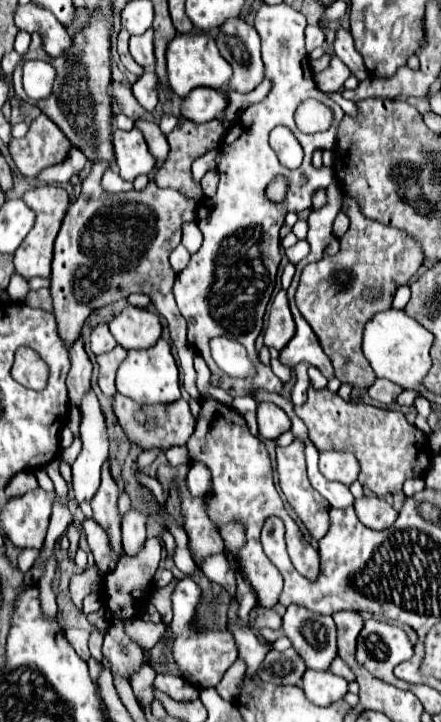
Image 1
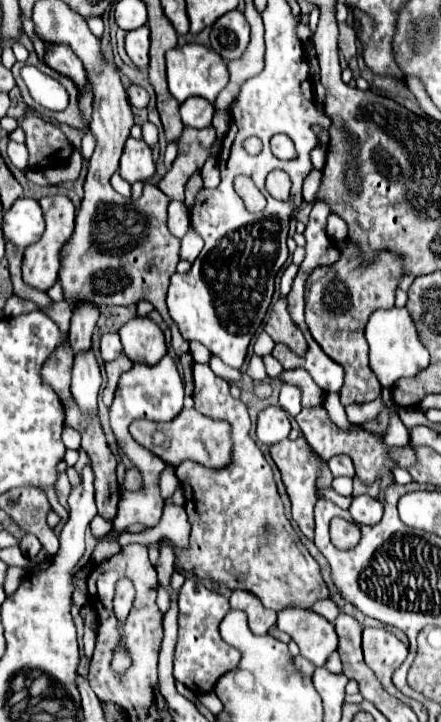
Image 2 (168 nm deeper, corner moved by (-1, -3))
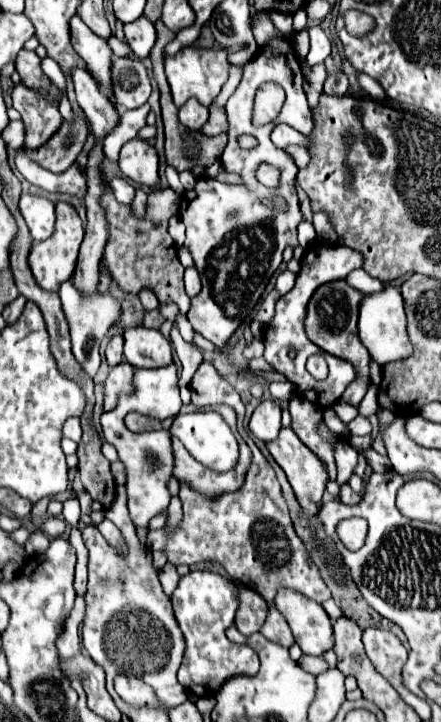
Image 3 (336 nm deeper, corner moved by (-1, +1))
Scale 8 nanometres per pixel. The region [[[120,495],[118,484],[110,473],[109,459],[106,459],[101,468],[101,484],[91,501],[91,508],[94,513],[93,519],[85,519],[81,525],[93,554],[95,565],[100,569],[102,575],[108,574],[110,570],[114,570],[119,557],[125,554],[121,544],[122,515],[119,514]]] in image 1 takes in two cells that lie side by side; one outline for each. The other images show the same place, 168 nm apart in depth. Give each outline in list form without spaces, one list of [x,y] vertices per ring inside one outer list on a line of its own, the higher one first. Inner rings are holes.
[[[106,459],[101,468],[101,484],[91,501],[91,508],[94,513],[93,520],[106,531],[117,557],[125,554],[121,544],[120,495],[118,484],[110,473],[109,459]]]
[[[85,519],[81,526],[85,532],[96,567],[100,569],[102,575],[108,574],[110,570],[114,570],[119,559],[116,551],[112,549],[109,536],[93,519]]]

